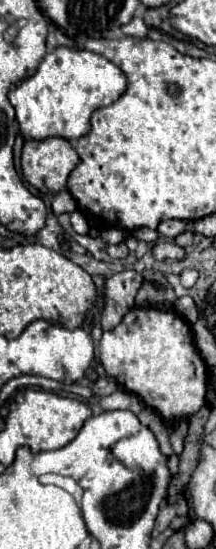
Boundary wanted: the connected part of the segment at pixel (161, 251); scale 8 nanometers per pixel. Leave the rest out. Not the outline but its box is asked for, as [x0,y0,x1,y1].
[153,241,185,261]

